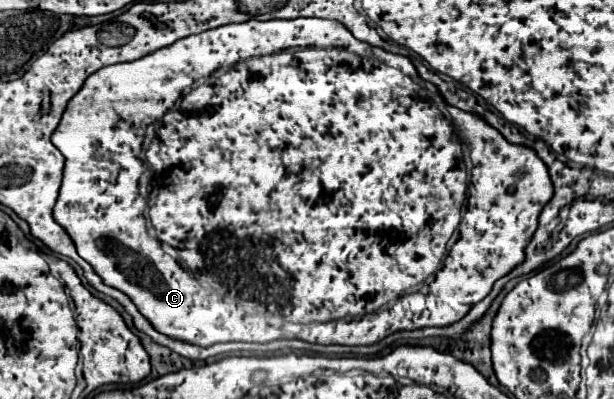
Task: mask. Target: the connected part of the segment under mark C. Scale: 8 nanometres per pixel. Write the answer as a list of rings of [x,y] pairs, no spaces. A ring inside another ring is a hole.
[[[299,17],[299,19],[291,19],[291,21],[285,21],[285,19],[273,19],[273,21],[257,21],[257,19],[251,19],[251,21],[245,21],[245,23],[223,25],[223,27],[217,27],[217,29],[209,29],[209,31],[205,31],[205,33],[197,33],[197,35],[189,35],[189,37],[185,37],[185,39],[179,39],[179,41],[175,41],[173,45],[169,45],[167,49],[159,49],[159,51],[147,55],[145,59],[131,61],[131,63],[117,63],[117,65],[111,65],[111,67],[103,67],[103,69],[95,71],[95,73],[83,83],[83,89],[69,101],[69,105],[67,105],[67,109],[65,109],[65,113],[63,113],[63,119],[61,119],[59,127],[55,129],[55,133],[53,133],[53,137],[51,137],[51,143],[53,143],[53,145],[63,153],[63,157],[65,157],[63,185],[61,185],[61,191],[59,191],[57,205],[55,205],[55,221],[69,233],[69,237],[73,239],[73,243],[75,243],[75,247],[77,247],[77,253],[79,253],[85,261],[89,261],[89,265],[95,269],[95,273],[99,273],[99,275],[103,277],[103,283],[107,283],[107,285],[117,287],[119,291],[123,291],[123,293],[135,303],[135,307],[149,319],[149,323],[151,323],[159,333],[169,335],[169,337],[175,337],[175,339],[181,339],[181,341],[195,343],[195,345],[199,345],[199,347],[209,347],[209,345],[223,343],[223,341],[269,343],[269,341],[279,339],[279,329],[285,329],[283,339],[293,339],[293,337],[295,337],[295,339],[303,339],[303,341],[307,341],[307,343],[321,343],[321,345],[329,345],[329,343],[339,343],[339,345],[369,345],[369,343],[381,341],[381,339],[387,337],[389,333],[403,331],[403,329],[411,331],[411,329],[423,329],[423,327],[445,327],[445,325],[451,325],[451,323],[463,319],[463,317],[467,315],[467,311],[469,311],[475,303],[479,303],[481,299],[485,299],[485,297],[489,295],[493,283],[495,283],[499,277],[507,275],[515,265],[519,265],[519,263],[523,261],[523,249],[525,249],[525,245],[527,245],[527,239],[531,239],[531,233],[537,229],[537,217],[539,217],[543,205],[553,197],[553,185],[551,185],[551,179],[549,179],[549,173],[547,173],[545,163],[535,155],[533,149],[521,147],[521,145],[511,145],[509,141],[505,141],[505,137],[503,137],[497,129],[493,129],[491,125],[483,123],[483,119],[479,119],[479,117],[473,115],[473,113],[465,113],[465,111],[461,111],[461,109],[449,107],[451,121],[445,119],[445,117],[441,115],[441,111],[429,101],[427,91],[436,92],[435,88],[431,86],[430,83],[422,81],[421,87],[421,85],[417,85],[413,79],[409,79],[407,75],[403,75],[399,69],[387,67],[387,65],[381,63],[381,61],[387,61],[387,65],[395,65],[395,67],[399,67],[399,69],[403,69],[403,71],[415,69],[413,63],[411,63],[407,57],[403,57],[403,55],[393,55],[393,53],[387,53],[387,51],[383,51],[383,49],[371,47],[371,45],[367,45],[367,43],[363,43],[363,41],[357,41],[357,39],[355,39],[343,25],[339,25],[337,21],[325,21],[325,19],[315,19],[315,17],[313,17],[313,19],[311,19],[311,17],[309,17],[309,19],[307,19],[307,17]],[[217,69],[231,69],[231,71],[219,75],[217,79],[215,79],[215,77],[209,77],[209,75],[215,73]],[[201,77],[203,77],[203,81],[199,81],[199,83],[195,85],[195,89],[191,89],[193,83],[195,83],[197,79],[201,79]],[[149,123],[155,123],[155,139],[151,141],[151,145],[149,145],[149,149],[147,149],[147,161],[151,161],[151,169],[153,169],[153,173],[155,173],[155,183],[153,183],[153,193],[149,195],[149,199],[145,199],[145,197],[141,197],[141,193],[139,193],[139,179],[141,179],[141,175],[147,171],[147,165],[143,165],[143,159],[141,159],[141,149],[143,149],[143,141],[145,141],[145,129],[147,129]],[[457,135],[459,135],[463,141],[467,141],[469,157],[471,157],[471,161],[473,161],[473,169],[471,169],[473,175],[471,175],[471,179],[469,179],[467,203],[465,203],[467,175],[465,175],[465,165],[463,165],[463,159],[461,159],[461,143],[459,143],[459,137],[457,137]],[[147,203],[149,203],[149,217],[151,217],[151,223],[153,223],[153,225],[169,225],[169,229],[155,229],[151,223],[147,223],[147,219],[145,219],[145,207],[147,207]],[[455,229],[459,231],[457,241],[451,245],[449,251],[445,251],[445,245],[447,245],[447,241],[449,241],[449,237],[453,235]]]

